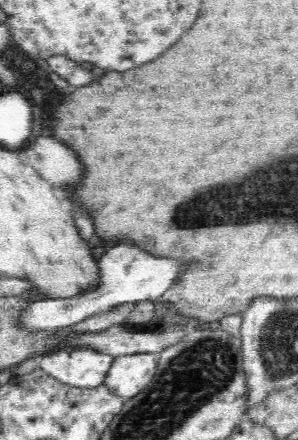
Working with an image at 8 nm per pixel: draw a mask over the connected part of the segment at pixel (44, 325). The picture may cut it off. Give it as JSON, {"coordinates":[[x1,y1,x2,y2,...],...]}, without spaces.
{"coordinates":[[117,245,109,249,99,261,99,275,101,275,99,287,69,299,51,298,31,303,29,309,25,309,25,313,21,315,22,329,37,332,60,330,61,327,69,327,89,317,109,312,117,305,131,306,145,299,157,299,169,289,169,285,175,281,181,269,187,269,181,261,151,257,131,245]]}

